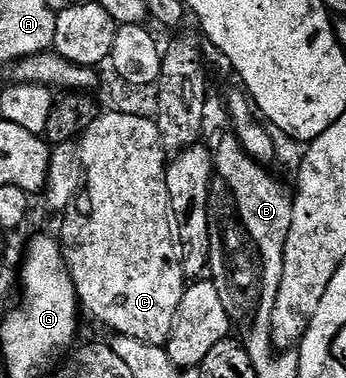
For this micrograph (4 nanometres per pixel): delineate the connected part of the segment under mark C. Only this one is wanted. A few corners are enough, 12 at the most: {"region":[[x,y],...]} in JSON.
{"region":[[152,118],[79,139],[80,305],[164,347],[187,287]]}

